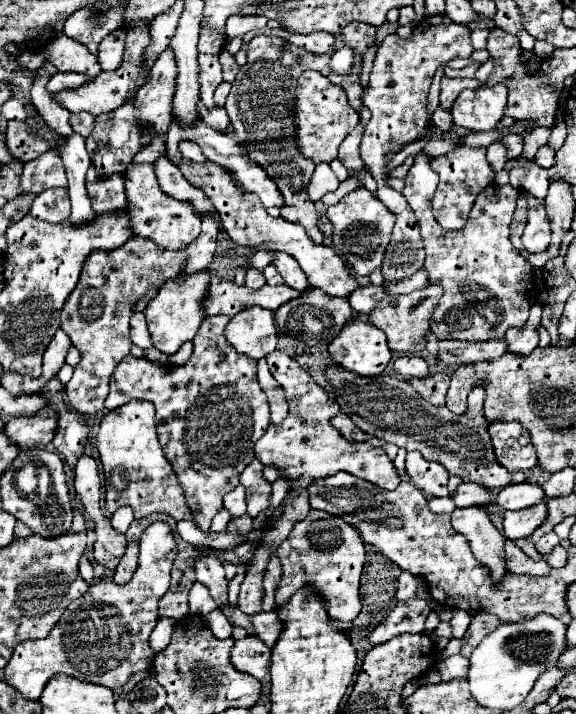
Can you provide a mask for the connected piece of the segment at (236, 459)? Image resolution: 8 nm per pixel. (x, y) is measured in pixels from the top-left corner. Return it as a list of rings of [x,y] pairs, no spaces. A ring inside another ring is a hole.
[[[226,315],[207,316],[203,320],[203,326],[199,328],[199,334],[193,340],[193,346],[195,346],[193,356],[183,366],[145,366],[145,358],[135,358],[135,356],[123,358],[117,364],[115,372],[111,374],[109,394],[105,398],[107,410],[113,410],[113,408],[125,404],[131,398],[149,400],[155,404],[159,442],[163,446],[167,460],[173,464],[177,480],[183,488],[183,496],[185,496],[187,506],[191,508],[191,514],[193,514],[193,524],[201,532],[209,532],[211,518],[223,506],[223,496],[239,484],[239,474],[243,472],[243,466],[247,466],[247,462],[251,462],[251,458],[255,456],[255,452],[253,452],[255,442],[263,436],[263,430],[267,430],[267,426],[271,424],[269,422],[269,404],[265,398],[259,398],[259,396],[257,396],[259,402],[257,400],[227,402],[227,408],[191,408],[197,404],[197,400],[207,398],[209,390],[215,386],[235,384],[235,386],[239,386],[243,398],[247,398],[245,396],[247,390],[255,390],[255,386],[257,386],[257,360],[247,358],[245,354],[237,354],[233,350],[233,346],[229,346],[225,336],[223,336],[223,326],[230,319],[231,317]]]

